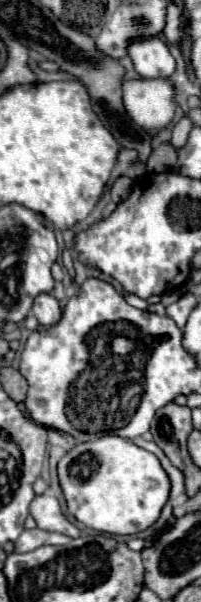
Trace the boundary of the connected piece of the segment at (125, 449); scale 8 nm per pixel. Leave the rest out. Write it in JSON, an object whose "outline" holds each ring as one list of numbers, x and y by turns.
{"outline":[[103,435,95,441,79,443,65,453,57,469,69,513,99,533,141,533,159,519,169,499,171,481,159,459,123,437]]}

